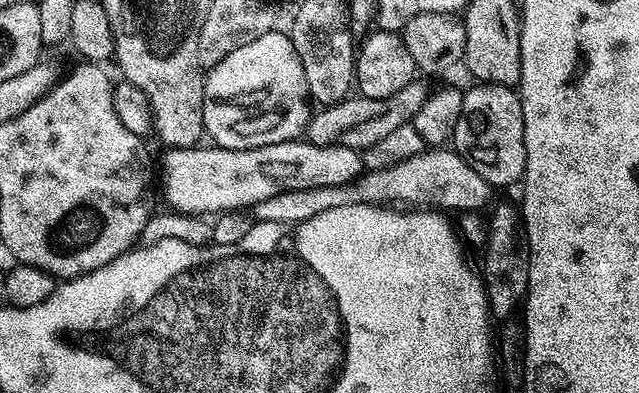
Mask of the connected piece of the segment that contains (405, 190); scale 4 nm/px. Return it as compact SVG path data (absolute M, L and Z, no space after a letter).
M427 149L421 154L416 155L415 158L403 161L399 165L393 165L387 169L379 169L378 171L366 170L360 179L351 183L344 183L343 185L319 185L315 189L291 189L291 193L278 193L275 197L267 197L267 201L259 201L254 205L251 209L251 215L258 223L292 225L294 223L306 223L307 221L311 221L311 217L319 217L319 213L328 213L331 209L343 209L343 205L397 205L400 204L397 203L400 199L405 203L409 203L405 205L412 205L417 209L436 209L441 213L448 213L447 211L457 211L456 213L477 213L482 210L480 207L487 206L486 208L488 208L490 206L489 194L491 194L489 183L483 181L483 177L479 177L479 173L475 173L475 169L471 169L471 165L467 165L467 161L463 161L463 157L459 157L456 151L452 149Z

